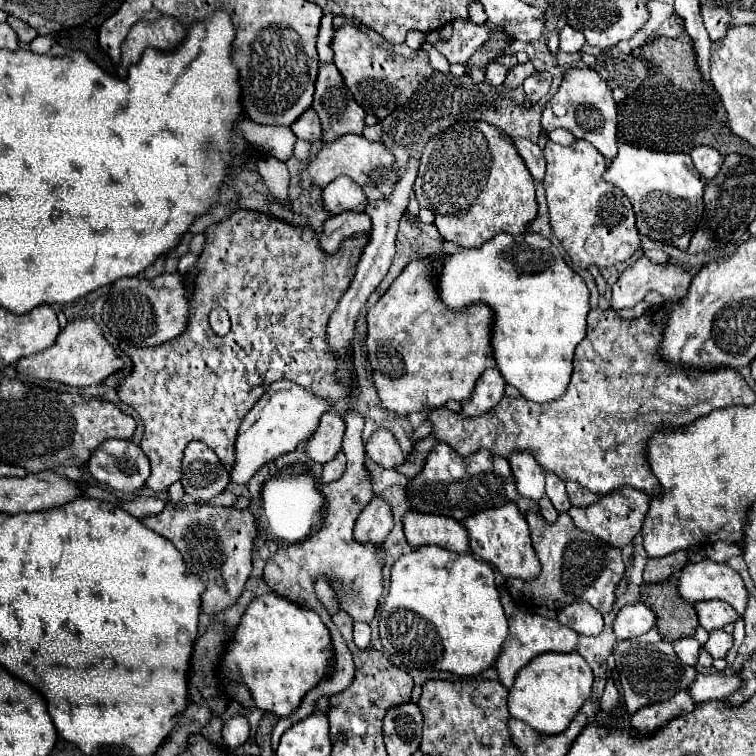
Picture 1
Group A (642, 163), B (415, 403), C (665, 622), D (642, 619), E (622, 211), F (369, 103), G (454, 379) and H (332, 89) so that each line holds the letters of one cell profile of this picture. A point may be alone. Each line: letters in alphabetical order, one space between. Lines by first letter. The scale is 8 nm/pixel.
A
B G
C
D
E
F
H

